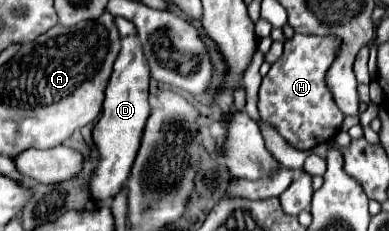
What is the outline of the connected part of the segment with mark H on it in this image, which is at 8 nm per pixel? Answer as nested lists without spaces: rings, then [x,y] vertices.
[[[296,33],[284,43],[282,57],[270,67],[268,75],[260,85],[260,119],[270,123],[288,145],[300,151],[308,151],[328,139],[332,139],[342,125],[342,111],[332,99],[332,93],[326,87],[324,75],[336,57],[340,39],[336,37],[316,37]]]

